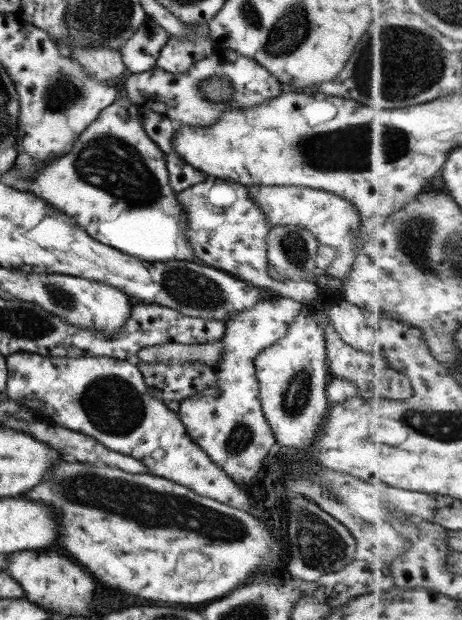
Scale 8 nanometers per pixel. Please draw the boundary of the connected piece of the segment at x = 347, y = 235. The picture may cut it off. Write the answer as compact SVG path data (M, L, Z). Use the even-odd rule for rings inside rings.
M264 185L246 187L249 197L258 205L270 227L293 224L308 230L319 243L336 249L336 258L322 272L342 280L347 277L364 240L357 231L360 222L357 210L347 200L317 188Z

